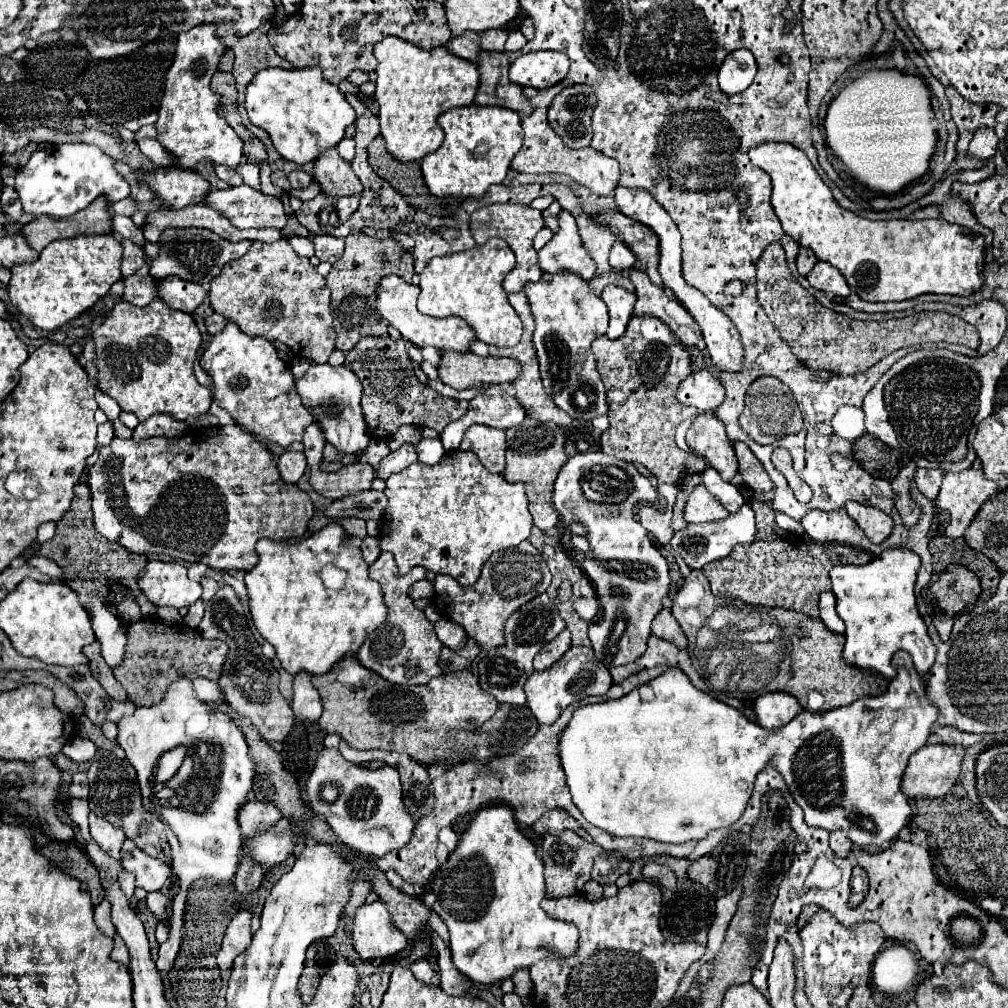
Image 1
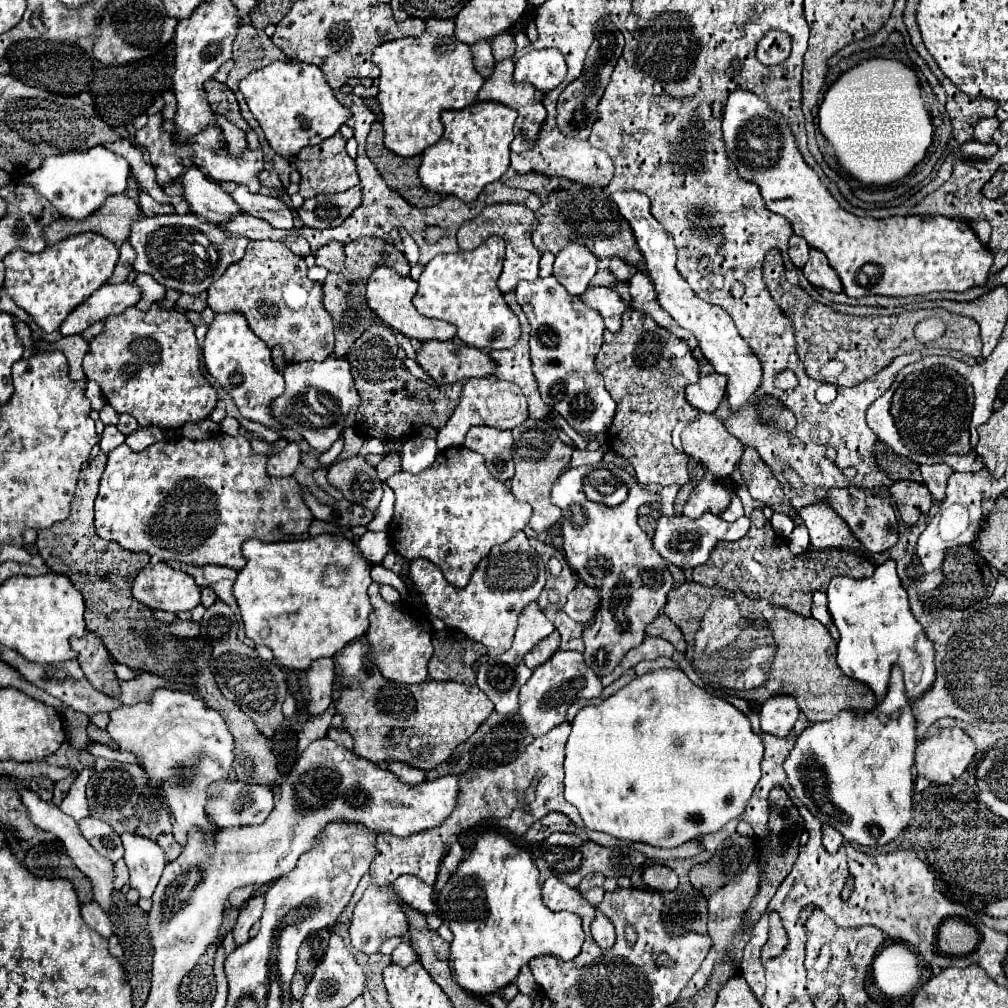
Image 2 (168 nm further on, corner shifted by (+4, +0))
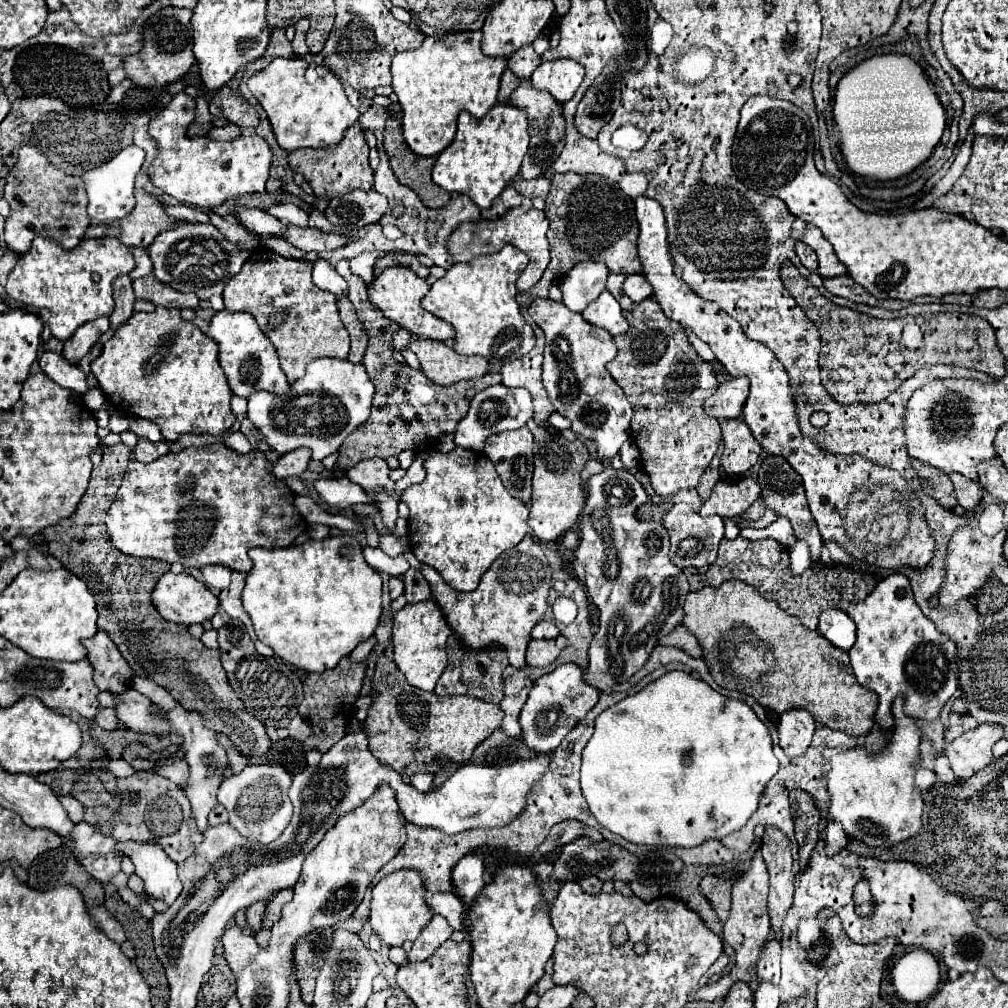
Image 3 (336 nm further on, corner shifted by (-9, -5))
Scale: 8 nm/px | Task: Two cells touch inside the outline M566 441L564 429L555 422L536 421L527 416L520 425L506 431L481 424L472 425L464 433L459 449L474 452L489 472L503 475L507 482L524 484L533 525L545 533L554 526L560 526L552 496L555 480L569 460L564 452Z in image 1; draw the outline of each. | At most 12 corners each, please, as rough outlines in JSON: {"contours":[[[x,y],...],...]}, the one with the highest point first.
{"contours":[[[555,422],[505,431],[507,482],[525,485],[533,525],[560,526],[552,502],[569,460]],[[481,424],[459,449],[474,452],[489,472],[503,475],[505,431]]]}

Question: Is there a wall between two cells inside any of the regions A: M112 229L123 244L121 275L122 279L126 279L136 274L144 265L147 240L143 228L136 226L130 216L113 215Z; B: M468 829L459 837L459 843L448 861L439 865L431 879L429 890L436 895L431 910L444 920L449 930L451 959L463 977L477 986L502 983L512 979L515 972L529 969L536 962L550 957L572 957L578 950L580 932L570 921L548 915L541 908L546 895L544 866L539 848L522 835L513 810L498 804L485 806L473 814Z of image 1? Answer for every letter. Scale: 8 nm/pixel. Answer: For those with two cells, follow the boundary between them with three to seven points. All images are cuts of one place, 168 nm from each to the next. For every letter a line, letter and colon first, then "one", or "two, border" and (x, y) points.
A: two, border (121, 239), (130, 239), (143, 250)
B: one

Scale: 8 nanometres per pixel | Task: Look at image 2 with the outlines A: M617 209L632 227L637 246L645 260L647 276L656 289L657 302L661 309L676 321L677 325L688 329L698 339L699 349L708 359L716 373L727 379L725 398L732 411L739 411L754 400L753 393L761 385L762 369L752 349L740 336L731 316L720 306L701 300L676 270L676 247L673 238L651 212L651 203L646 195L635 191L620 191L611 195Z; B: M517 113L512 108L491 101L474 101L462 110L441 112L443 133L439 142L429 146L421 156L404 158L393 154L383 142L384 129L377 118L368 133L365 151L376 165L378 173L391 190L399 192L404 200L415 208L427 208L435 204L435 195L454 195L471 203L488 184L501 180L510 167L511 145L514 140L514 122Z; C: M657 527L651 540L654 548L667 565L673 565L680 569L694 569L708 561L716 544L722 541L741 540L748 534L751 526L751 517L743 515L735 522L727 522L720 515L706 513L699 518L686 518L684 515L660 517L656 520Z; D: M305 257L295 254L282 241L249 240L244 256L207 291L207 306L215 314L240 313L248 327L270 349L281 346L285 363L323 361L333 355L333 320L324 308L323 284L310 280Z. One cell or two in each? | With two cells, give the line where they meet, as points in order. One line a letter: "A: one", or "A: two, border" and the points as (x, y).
A: one
B: two, border (421, 156), (417, 174), (420, 183), (434, 195)
C: one
D: one

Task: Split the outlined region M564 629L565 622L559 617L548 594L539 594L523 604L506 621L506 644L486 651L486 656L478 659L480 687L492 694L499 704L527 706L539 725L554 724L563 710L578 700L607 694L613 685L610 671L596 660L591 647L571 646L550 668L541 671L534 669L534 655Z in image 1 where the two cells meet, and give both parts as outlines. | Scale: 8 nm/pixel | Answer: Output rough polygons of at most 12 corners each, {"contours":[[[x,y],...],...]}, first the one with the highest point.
{"contours":[[[543,593],[505,625],[506,644],[478,660],[480,687],[526,706],[534,655],[565,629]],[[574,647],[525,684],[539,725],[613,685],[591,647]]]}

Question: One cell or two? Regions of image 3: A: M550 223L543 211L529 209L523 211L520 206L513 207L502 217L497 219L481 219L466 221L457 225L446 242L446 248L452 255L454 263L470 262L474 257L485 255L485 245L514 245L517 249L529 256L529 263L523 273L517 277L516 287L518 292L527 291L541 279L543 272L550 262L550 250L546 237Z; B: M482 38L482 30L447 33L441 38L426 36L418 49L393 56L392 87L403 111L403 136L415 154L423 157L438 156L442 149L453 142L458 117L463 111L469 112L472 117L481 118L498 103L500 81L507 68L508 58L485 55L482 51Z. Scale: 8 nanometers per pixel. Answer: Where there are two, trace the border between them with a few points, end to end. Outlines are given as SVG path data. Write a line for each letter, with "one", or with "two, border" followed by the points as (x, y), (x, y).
A: one
B: one

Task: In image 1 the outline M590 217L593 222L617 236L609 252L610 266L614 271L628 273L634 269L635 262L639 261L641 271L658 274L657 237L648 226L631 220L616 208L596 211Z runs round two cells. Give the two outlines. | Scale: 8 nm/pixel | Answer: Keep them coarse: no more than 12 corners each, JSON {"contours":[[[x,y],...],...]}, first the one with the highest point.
{"contours":[[[616,208],[590,214],[634,253],[641,271],[658,274],[657,237]],[[622,241],[610,249],[614,271],[628,273],[637,258]]]}

